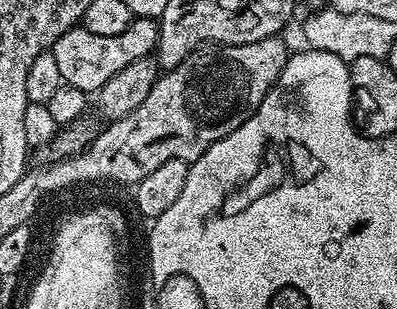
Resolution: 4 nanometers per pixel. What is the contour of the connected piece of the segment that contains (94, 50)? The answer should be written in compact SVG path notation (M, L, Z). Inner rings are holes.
M134 17L127 32L119 32L119 36L95 36L95 32L87 32L80 24L72 26L57 43L51 53L59 64L59 76L66 86L74 86L86 92L100 90L115 72L123 72L127 64L135 64L140 58L148 59L157 49L158 23L151 18Z

